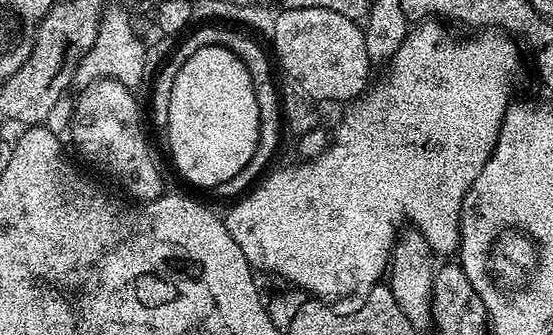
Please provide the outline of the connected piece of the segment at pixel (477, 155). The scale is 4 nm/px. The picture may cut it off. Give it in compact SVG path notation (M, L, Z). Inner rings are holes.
M441 21L418 22L410 30L403 45L399 45L399 49L392 59L388 60L387 66L384 68L384 70L386 69L385 76L378 83L376 80L368 88L367 93L360 96L348 108L350 111L338 121L333 135L331 131L331 142L321 154L312 156L308 161L301 161L305 163L297 163L294 167L281 167L278 171L270 170L244 198L230 206L234 207L229 212L224 212L223 218L231 237L235 237L235 245L239 245L239 249L243 249L243 257L247 257L247 261L258 272L270 271L273 275L282 275L289 282L286 284L322 301L334 301L333 299L341 299L344 295L353 295L356 291L368 292L382 282L389 265L389 254L393 251L393 242L397 239L399 228L402 226L400 223L404 219L410 219L413 222L410 224L420 231L424 239L429 242L429 250L438 256L449 255L452 251L454 254L460 248L463 197L467 197L475 177L479 177L479 173L483 173L483 165L487 165L497 144L499 129L503 125L503 117L514 98L514 96L512 97L513 82L516 81L517 74L521 71L522 48L516 38L496 29L482 30L478 34L481 35L478 39L456 39L448 29L450 30Z

